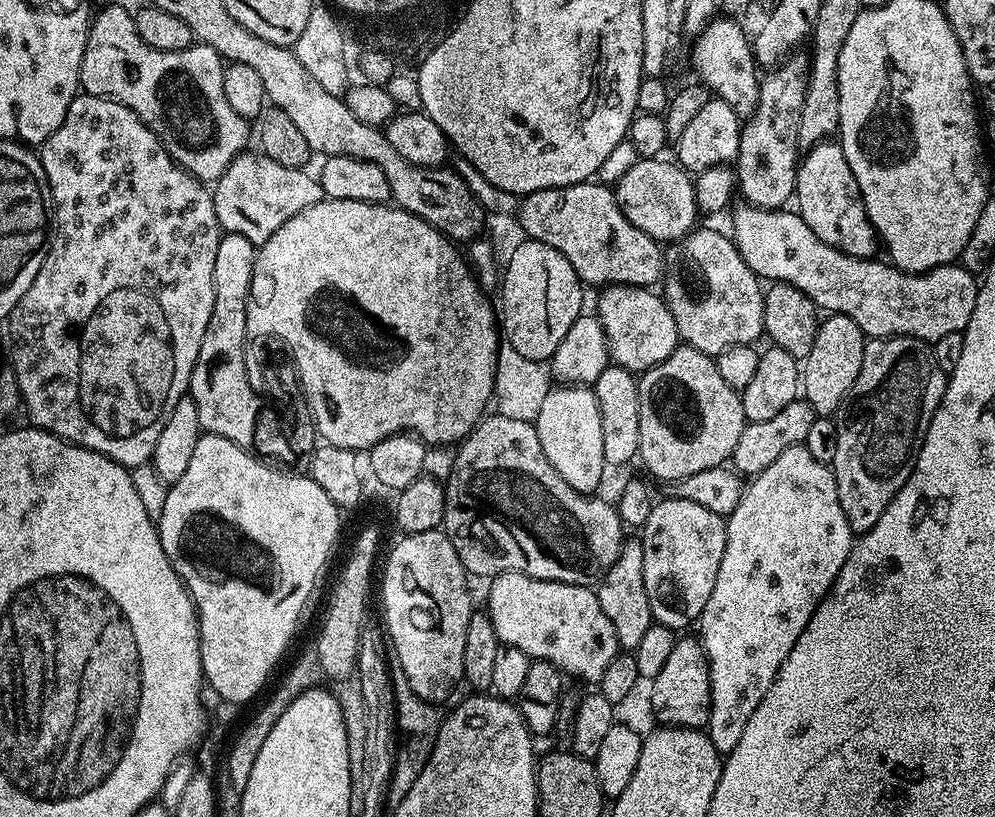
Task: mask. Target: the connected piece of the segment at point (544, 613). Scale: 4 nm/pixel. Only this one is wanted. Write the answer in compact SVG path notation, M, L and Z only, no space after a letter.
M504 572L500 576L491 577L489 584L492 585L488 588L486 611L501 645L522 650L522 654L533 660L550 662L569 677L577 676L580 680L592 682L599 682L603 678L621 651L614 626L600 605L599 595L593 589L591 592L583 588L583 583L563 584L557 580L539 580L525 572Z

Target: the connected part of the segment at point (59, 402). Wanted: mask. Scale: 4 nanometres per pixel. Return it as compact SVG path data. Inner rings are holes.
M77 94L70 102L66 118L58 126L58 130L54 130L54 134L50 134L50 138L38 148L48 179L50 200L54 205L54 235L50 240L46 262L42 262L42 270L38 270L34 282L30 282L30 290L22 294L10 317L12 340L16 343L12 348L10 371L16 375L22 408L23 411L28 411L28 416L32 419L29 420L31 427L53 432L55 436L61 436L72 444L100 452L129 470L151 461L158 438L162 430L166 430L170 414L174 414L174 406L178 406L180 399L189 391L192 371L216 301L214 262L218 258L222 235L213 193L209 189L207 192L204 189L207 187L183 163L175 160L152 132L155 131L144 123L141 116L116 100Z

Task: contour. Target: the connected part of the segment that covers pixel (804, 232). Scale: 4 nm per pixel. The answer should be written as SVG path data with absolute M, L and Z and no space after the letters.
M784 210L784 236L737 236L734 243L757 276L768 282L789 284L802 290L816 303L817 309L824 311L825 308L825 313L852 318L868 338L912 336L925 342L944 340L955 332L963 333L976 314L978 280L959 263L944 264L930 272L909 274L883 259L880 261L880 258L848 256L842 250L822 242L822 238L818 238L818 234L814 234L814 230L810 230L803 218L792 210Z

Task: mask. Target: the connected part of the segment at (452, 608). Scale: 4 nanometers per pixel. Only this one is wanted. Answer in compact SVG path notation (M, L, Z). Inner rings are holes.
M443 531L423 532L422 534L404 534L399 537L401 540L392 548L392 553L388 556L388 561L384 564L384 616L388 619L387 639L398 650L398 658L402 662L402 671L406 673L406 679L410 681L410 686L414 689L414 694L418 698L428 700L431 704L439 705L440 700L444 700L456 688L456 683L461 683L464 674L464 651L466 650L466 626L470 622L474 605L468 597L469 577L464 571L462 562L450 542L450 538L444 535Z

